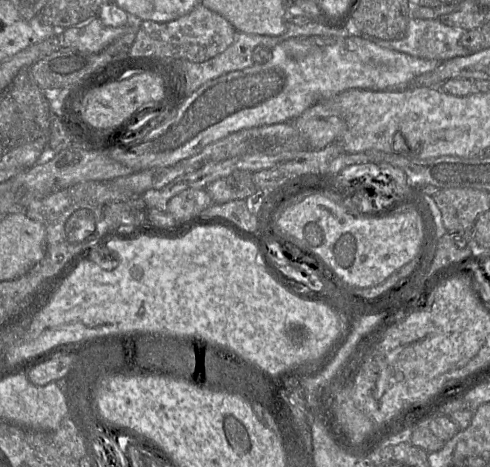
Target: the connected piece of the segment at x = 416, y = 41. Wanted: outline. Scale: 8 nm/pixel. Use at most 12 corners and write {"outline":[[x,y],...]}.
{"outline":[[411,16],[403,38],[371,41],[442,62],[469,55],[465,31]]}

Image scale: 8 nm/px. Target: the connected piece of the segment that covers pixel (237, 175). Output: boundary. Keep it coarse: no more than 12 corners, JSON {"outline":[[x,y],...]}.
{"outline":[[234,171],[206,188],[214,204],[256,192],[253,172]]}

